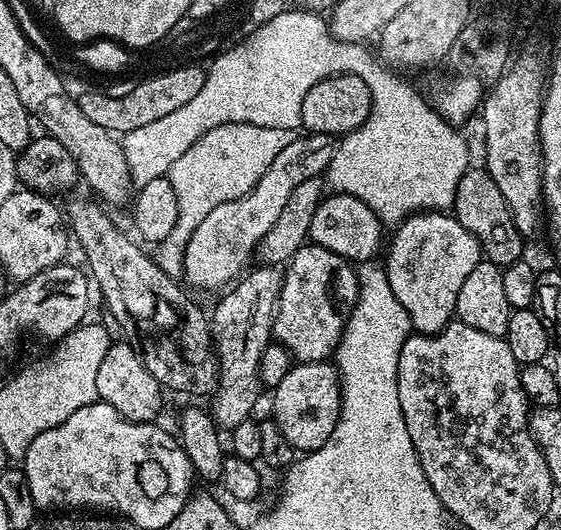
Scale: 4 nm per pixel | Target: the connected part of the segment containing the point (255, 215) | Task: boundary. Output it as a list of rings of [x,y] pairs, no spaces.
[[[304,132],[302,135],[297,135],[293,143],[289,143],[289,147],[285,147],[285,151],[281,151],[277,159],[273,159],[273,163],[269,163],[265,175],[261,175],[257,187],[253,187],[251,193],[246,193],[241,199],[233,199],[229,203],[221,203],[213,207],[213,211],[209,211],[209,215],[205,215],[205,219],[201,219],[201,223],[197,225],[197,231],[193,231],[183,252],[183,273],[188,281],[186,284],[196,285],[199,289],[220,288],[219,290],[230,286],[252,264],[251,257],[253,261],[265,231],[269,231],[269,227],[277,223],[277,215],[285,211],[285,203],[289,203],[289,195],[293,195],[293,191],[300,183],[305,183],[305,179],[326,174],[327,164],[335,157],[335,141],[336,138],[329,133]]]

